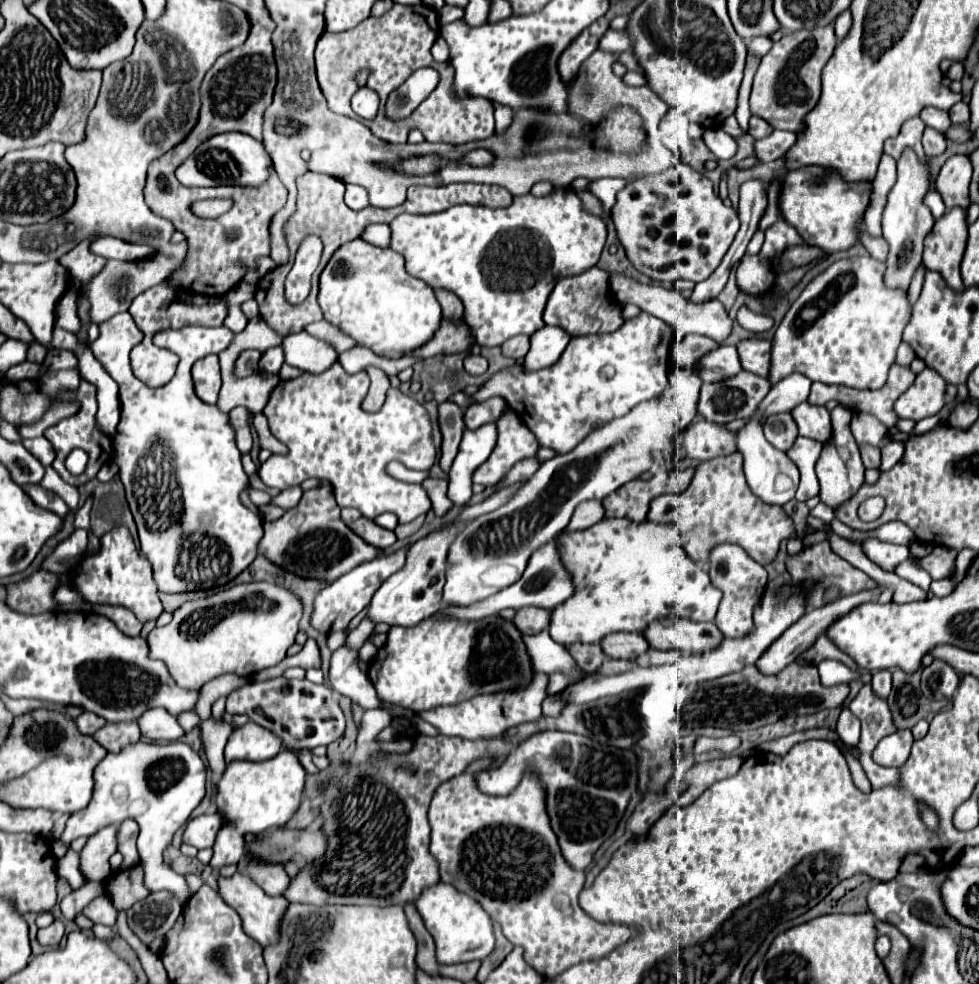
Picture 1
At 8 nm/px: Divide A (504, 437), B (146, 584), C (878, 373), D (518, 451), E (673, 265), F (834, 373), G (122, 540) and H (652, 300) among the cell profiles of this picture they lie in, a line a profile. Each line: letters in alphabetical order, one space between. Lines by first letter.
A D
B G
C F
E
H

